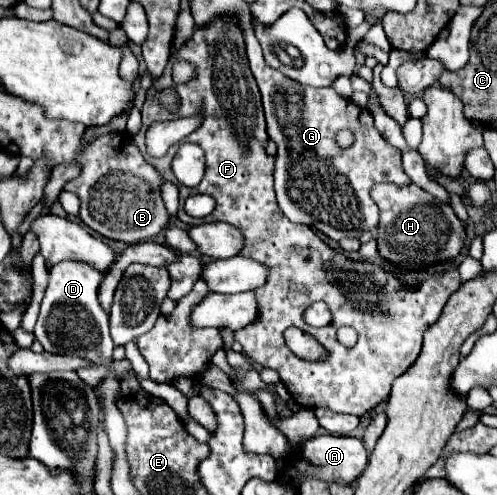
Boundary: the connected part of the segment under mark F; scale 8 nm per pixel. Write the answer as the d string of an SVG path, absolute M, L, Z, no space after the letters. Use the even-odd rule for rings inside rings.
M219 16L217 20L211 20L209 24L205 24L205 28L197 28L197 32L193 32L193 36L185 42L185 48L179 48L173 56L171 56L171 60L169 60L169 64L167 64L167 68L165 68L165 72L163 72L163 76L161 78L157 78L155 80L155 84L153 84L153 88L147 92L147 98L145 98L145 104L143 104L143 108L141 108L141 114L143 114L143 126L141 126L141 130L139 130L139 134L135 134L135 142L137 142L137 146L139 146L139 150L141 150L141 154L145 156L145 160L149 162L149 164L153 164L155 168L157 168L157 172L165 178L165 180L169 180L169 182L173 182L177 188L179 188L179 220L181 222L185 222L185 224L189 224L189 226L197 226L197 224L203 224L203 222L227 222L227 224L233 224L235 228L239 228L241 232L243 232L243 236L245 236L245 248L241 250L241 256L249 256L249 258L253 258L253 260L257 260L257 262L261 262L261 264L265 264L265 266L269 266L269 278L267 278L267 284L263 286L263 288L257 288L255 290L255 298L257 298L257 304L259 304L259 318L257 318L257 322L253 322L253 324L249 324L247 328L243 328L243 330L239 330L239 332L235 332L235 340L237 342L241 342L241 346L243 346L243 354L251 360L251 362L257 362L257 364L261 364L261 366L267 366L267 368L273 368L273 370L277 370L279 374L281 374L281 382L287 386L287 390L289 390L289 394L291 394L291 398L299 404L299 406L303 406L303 408L329 408L329 410L333 410L333 412L343 412L343 414L355 414L355 416L363 416L363 414L367 414L369 410L373 410L377 404L381 404L383 400L387 400L387 396L389 396L389 392L391 392L391 382L397 378L397 376L401 376L403 372L407 372L407 368L411 368L413 366L413 362L417 360L417 356L419 356L419 352L421 352L421 342L423 342L423 332L431 326L431 324L435 324L437 322L437 318L441 316L441 310L443 310L443 306L447 304L447 300L449 300L449 296L455 292L455 290L459 290L459 272L453 268L453 270L449 270L449 272L443 272L443 274L439 274L439 276L435 276L435 278L429 278L429 280L425 280L419 288L409 288L409 286L403 286L401 284L401 280L397 278L397 276L393 276L391 272L385 272L385 270L381 270L379 266L375 266L375 264L367 264L367 262L353 262L353 260L349 260L349 258L345 258L341 252L337 252L337 250L333 250L333 248L329 248L323 240L319 240L319 236L309 228L309 226L303 226L303 224L293 224L281 210L279 210L279 204L277 204L277 198L275 198L275 190L273 190L273 164L275 164L275 156L267 156L265 154L265 146L267 146L267 142L269 142L269 138L267 138L267 132L265 132L265 116L263 116L263 106L261 106L261 96L259 96L259 88L257 88L257 82L255 82L255 78L253 78L253 74L251 74L251 68L249 68L249 62L247 62L247 54L245 54L245 38L241 36L241 28L237 28L237 20L229 20L229 16ZM171 60L189 60L189 62L193 62L195 66L197 66L197 78L193 80L193 82L189 82L189 84L173 84L171 82ZM167 88L175 88L175 92L177 92L177 96L179 96L179 108L177 108L177 112L169 112L163 104L159 104L157 100L155 100L155 90L167 90ZM201 108L205 108L205 120L203 120L203 124L201 124L201 128L197 128L193 134L189 134L185 140L187 142L193 142L193 144L199 144L201 148L203 148L203 152L205 152L205 158L207 158L207 170L205 170L205 178L201 180L201 184L199 186L195 186L195 188L187 188L187 186L183 186L181 182L177 182L175 180L175 176L173 176L173 170L171 170L171 160L173 160L173 156L175 156L175 152L177 152L177 148L181 146L181 142L177 142L177 144L173 144L171 148L169 148L169 152L163 156L163 158L153 158L153 156L149 156L149 152L147 152L147 148L145 148L145 134L147 134L147 128L153 124L153 122L167 122L167 120L177 120L177 118L185 118L185 116L191 116L191 114L195 114L197 110L201 110ZM192 194L209 194L209 196L213 196L215 200L217 200L217 208L209 214L209 216L205 216L205 218L193 218L193 216L189 216L185 210L183 210L183 202L187 200L187 196ZM313 302L325 302L327 306L329 306L329 310L331 310L331 314L333 314L333 322L329 324L329 326L323 326L323 328L313 328L313 326L309 326L309 324L305 324L303 322L303 312L313 304ZM289 326L297 326L297 328L301 328L303 332L309 332L311 336L315 336L317 338L317 342L321 342L321 346L327 350L327 356L325 356L325 360L317 360L317 362L305 362L305 360L301 360L299 356L295 356L289 348L287 348L287 344L285 344L285 340L283 340L283 332L285 332L285 328L289 328ZM341 326L351 326L351 328L355 328L357 330L357 334L359 334L359 340L357 340L357 344L353 346L353 348L345 348L345 346L341 346L339 342L337 342L337 330L341 328Z

